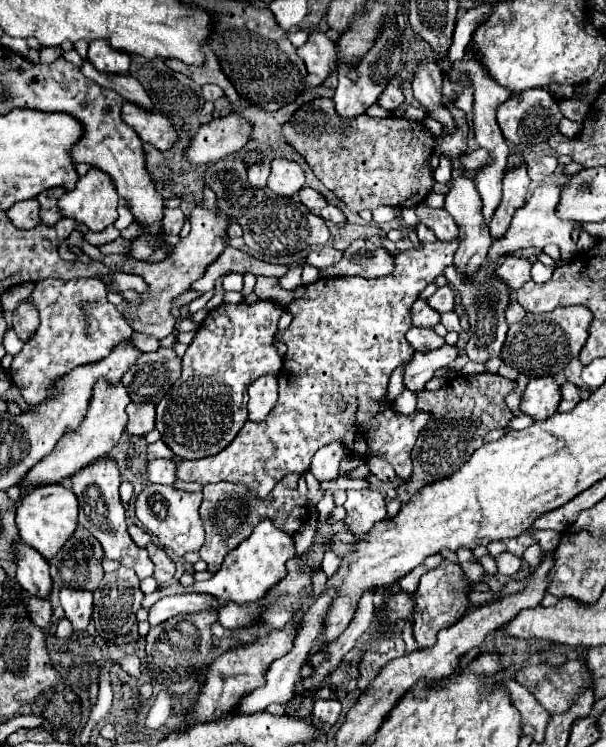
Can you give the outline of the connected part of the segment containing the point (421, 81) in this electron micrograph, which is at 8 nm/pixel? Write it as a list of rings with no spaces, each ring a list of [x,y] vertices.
[[[428,58],[424,62],[420,62],[410,86],[412,86],[414,98],[426,108],[426,112],[430,116],[434,120],[442,122],[448,130],[454,130],[450,112],[446,110],[446,106],[442,102],[442,72],[440,72],[438,64],[434,64]]]

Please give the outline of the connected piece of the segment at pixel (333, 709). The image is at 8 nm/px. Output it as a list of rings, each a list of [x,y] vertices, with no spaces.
[[[316,700],[314,702],[314,716],[324,724],[334,726],[340,716],[340,702],[338,700]]]

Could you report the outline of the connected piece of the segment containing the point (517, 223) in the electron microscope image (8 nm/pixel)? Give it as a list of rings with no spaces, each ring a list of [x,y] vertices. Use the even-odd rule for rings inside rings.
[[[538,186],[528,202],[516,210],[510,228],[506,230],[506,234],[500,240],[494,240],[490,250],[488,250],[488,262],[498,262],[498,258],[508,256],[510,252],[522,250],[522,248],[544,248],[548,244],[554,244],[560,248],[560,256],[564,262],[568,262],[574,254],[576,254],[576,244],[571,239],[571,232],[574,230],[574,222],[562,222],[556,214],[554,214],[554,206],[558,204],[558,194],[560,194],[562,186]]]

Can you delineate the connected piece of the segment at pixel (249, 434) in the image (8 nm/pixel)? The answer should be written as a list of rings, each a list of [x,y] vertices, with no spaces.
[[[454,240],[454,242],[422,244],[422,248],[412,248],[412,250],[408,250],[408,252],[400,252],[400,254],[396,256],[396,260],[394,260],[394,270],[392,270],[390,274],[380,276],[380,278],[374,278],[374,280],[370,280],[370,278],[360,278],[360,276],[320,278],[320,280],[314,282],[314,284],[298,286],[294,292],[286,292],[286,290],[282,290],[282,288],[276,284],[278,280],[274,280],[274,278],[258,278],[258,280],[256,280],[254,293],[258,294],[259,299],[272,300],[272,302],[284,306],[286,310],[290,310],[290,312],[294,314],[292,324],[290,324],[286,330],[280,330],[280,332],[276,334],[276,338],[274,338],[274,340],[284,342],[284,344],[288,346],[288,352],[286,352],[286,358],[284,358],[284,366],[282,366],[282,370],[280,370],[280,394],[278,394],[278,402],[276,402],[276,406],[272,408],[272,412],[268,414],[266,420],[262,420],[262,422],[252,422],[252,420],[248,420],[248,422],[242,426],[242,430],[238,432],[238,438],[234,438],[234,442],[230,442],[230,446],[226,446],[226,450],[218,452],[216,456],[206,456],[206,458],[200,458],[200,460],[180,460],[180,462],[176,462],[176,476],[178,476],[180,480],[184,480],[184,482],[198,482],[198,484],[202,484],[202,486],[204,486],[204,484],[210,484],[210,482],[220,482],[220,480],[226,480],[226,482],[232,482],[232,484],[244,484],[244,486],[250,486],[250,490],[256,492],[260,498],[264,498],[264,496],[268,496],[268,494],[272,492],[272,488],[274,488],[286,474],[292,474],[292,472],[300,474],[300,472],[306,472],[306,470],[310,468],[310,460],[312,460],[316,448],[322,448],[322,446],[326,446],[326,444],[330,444],[330,442],[334,442],[334,440],[340,440],[342,444],[346,444],[348,450],[352,450],[350,454],[366,456],[366,452],[368,452],[368,456],[384,456],[384,458],[394,466],[396,474],[398,474],[402,480],[406,480],[406,478],[410,476],[410,470],[412,470],[410,450],[412,450],[412,446],[414,446],[414,442],[416,442],[418,432],[422,430],[422,426],[426,426],[426,422],[430,420],[430,416],[428,416],[428,414],[422,414],[422,412],[414,412],[414,414],[410,414],[410,416],[400,416],[400,414],[396,414],[396,412],[392,410],[392,404],[390,404],[390,402],[384,402],[384,394],[386,394],[386,390],[388,390],[388,378],[390,378],[390,374],[392,374],[398,366],[402,366],[404,362],[410,362],[410,358],[414,356],[414,350],[410,350],[410,344],[406,344],[406,338],[404,338],[406,330],[412,326],[412,322],[410,322],[410,306],[416,302],[416,296],[418,296],[434,278],[438,278],[438,276],[444,272],[446,266],[452,264],[452,258],[454,258],[456,248],[458,248],[458,240]]]

